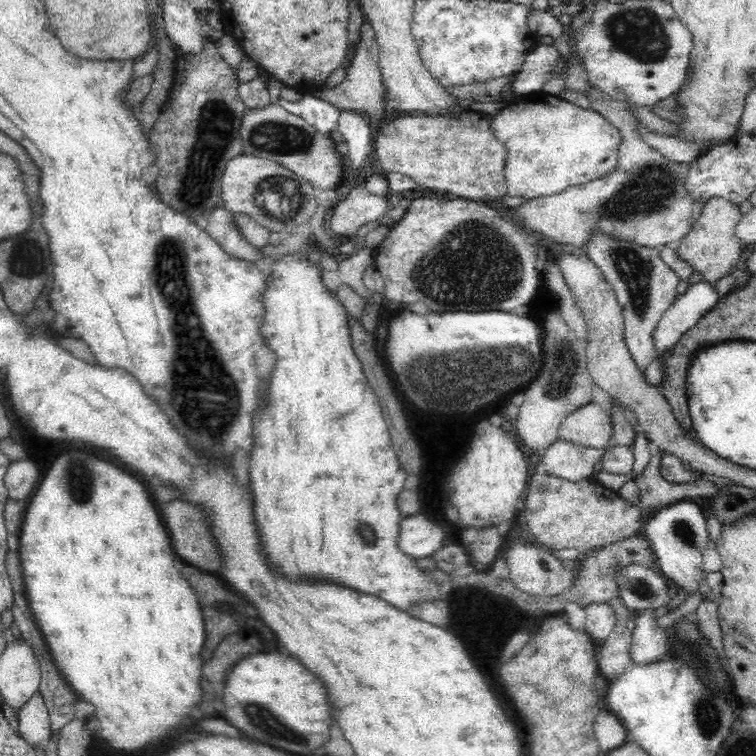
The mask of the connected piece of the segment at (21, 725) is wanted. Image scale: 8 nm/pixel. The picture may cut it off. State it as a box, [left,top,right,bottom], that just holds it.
[17,692,52,753]

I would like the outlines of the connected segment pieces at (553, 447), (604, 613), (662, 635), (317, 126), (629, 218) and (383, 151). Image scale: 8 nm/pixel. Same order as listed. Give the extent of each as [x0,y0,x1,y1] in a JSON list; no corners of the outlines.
[[540,436,605,482],[585,603,618,642],[630,609,669,664],[275,93,341,135],[512,82,694,254],[375,111,505,201]]

